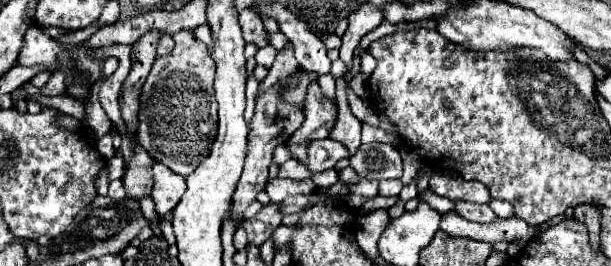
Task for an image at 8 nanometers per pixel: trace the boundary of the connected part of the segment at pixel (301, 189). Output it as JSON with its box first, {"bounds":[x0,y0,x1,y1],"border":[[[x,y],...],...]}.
{"bounds":[266,179,316,203],"border":[[[270,179],[270,183],[266,185],[266,193],[270,197],[272,203],[282,203],[284,197],[290,197],[290,195],[308,195],[316,191],[316,185],[312,183],[310,179],[310,187],[306,181],[298,181],[298,179]]]}

